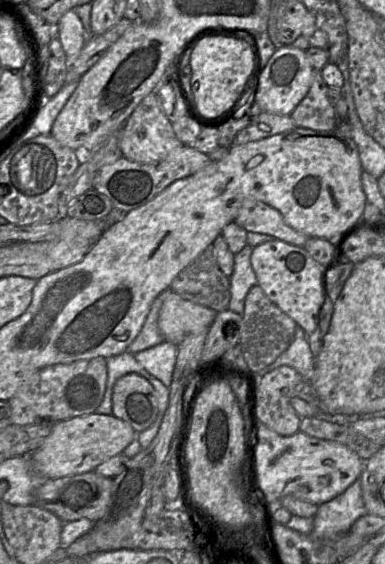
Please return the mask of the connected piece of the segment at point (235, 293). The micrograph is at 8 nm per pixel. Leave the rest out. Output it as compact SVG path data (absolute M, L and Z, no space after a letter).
M246 245L234 255L234 271L229 278L230 301L228 309L243 317L245 298L251 287L258 284L256 274L251 265L252 246Z

